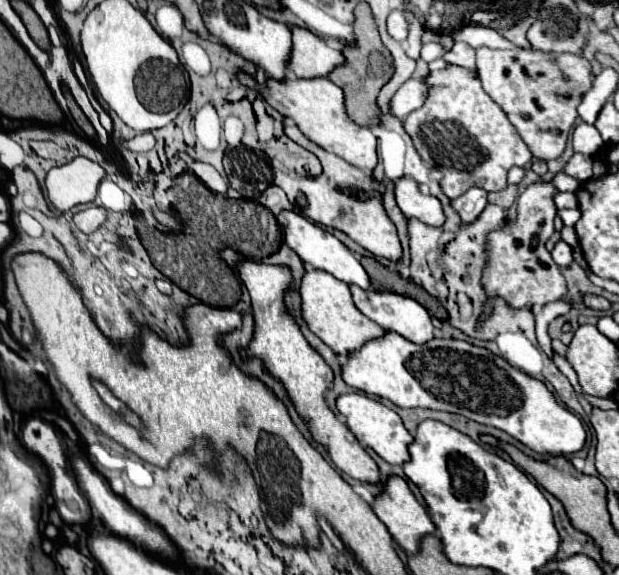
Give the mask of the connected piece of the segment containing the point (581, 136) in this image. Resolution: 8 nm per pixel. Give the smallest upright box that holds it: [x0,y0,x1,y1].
[573,124,603,154]

